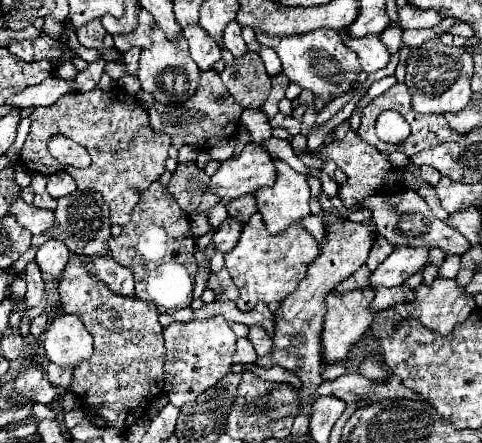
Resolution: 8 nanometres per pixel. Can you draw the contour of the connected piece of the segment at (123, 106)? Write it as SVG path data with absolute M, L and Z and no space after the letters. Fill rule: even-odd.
M114 86L106 92L96 88L86 94L64 94L52 106L34 108L30 120L32 126L20 152L20 162L30 172L48 174L56 170L68 170L70 176L74 176L78 190L100 192L110 208L110 224L126 226L132 218L132 208L140 200L140 194L164 172L170 136L154 132L148 124L148 112L138 104L134 96L126 94L120 86ZM54 132L62 132L84 146L92 156L90 168L78 170L58 164L46 148L46 142Z

